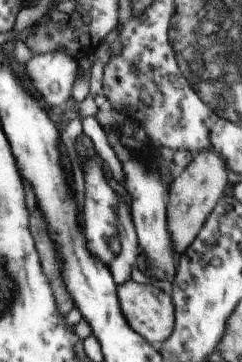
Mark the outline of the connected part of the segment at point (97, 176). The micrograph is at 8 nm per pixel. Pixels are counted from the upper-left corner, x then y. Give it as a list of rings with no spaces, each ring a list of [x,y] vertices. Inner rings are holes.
[[[93,155],[93,159],[83,163],[83,179],[85,213],[82,217],[85,221],[86,248],[108,267],[108,263],[115,257],[109,250],[108,241],[117,233],[113,215],[117,197],[101,175],[99,155]]]

